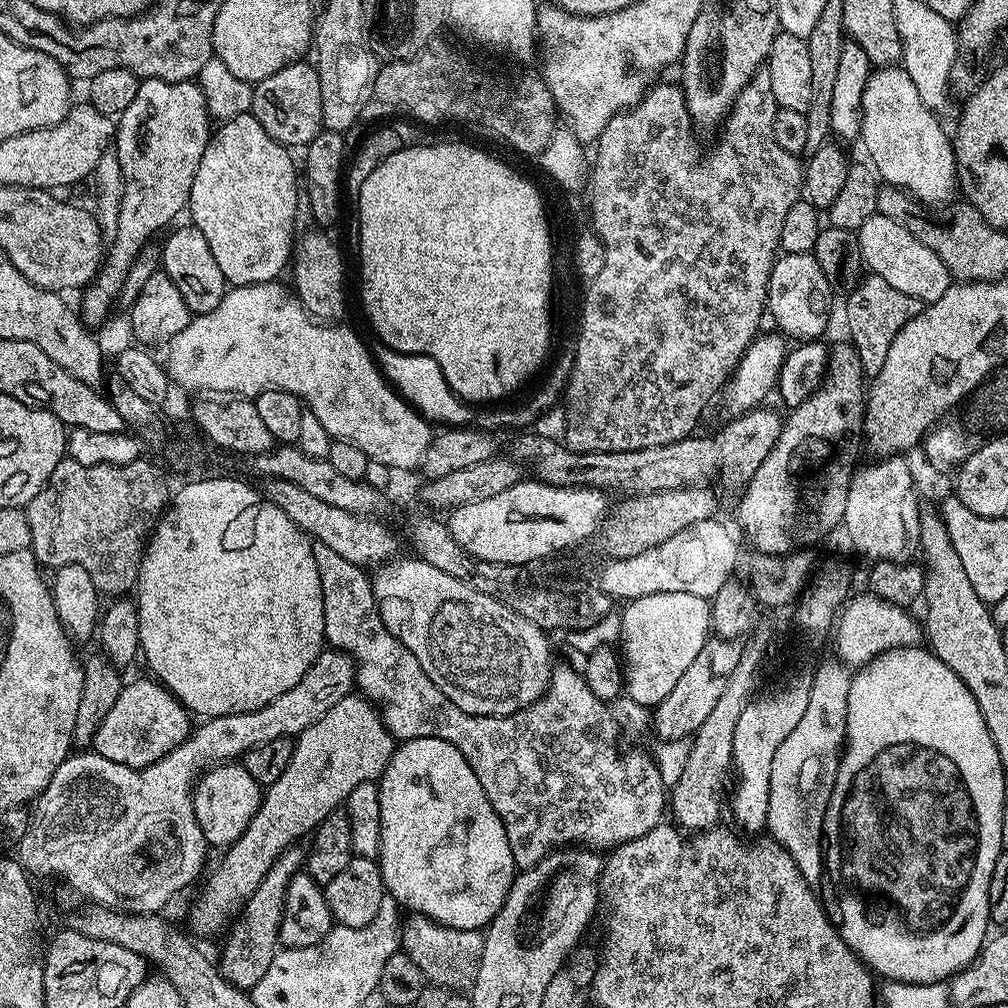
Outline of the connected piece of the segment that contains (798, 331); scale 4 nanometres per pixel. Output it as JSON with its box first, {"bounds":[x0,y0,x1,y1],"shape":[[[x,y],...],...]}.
{"bounds":[767,252,834,342],"shape":[[[784,252],[772,265],[768,279],[767,311],[770,320],[777,324],[779,331],[785,337],[796,342],[820,340],[823,332],[828,328],[828,315],[832,312],[832,297],[834,291],[830,282],[826,280],[818,258],[812,252],[794,254]]]}

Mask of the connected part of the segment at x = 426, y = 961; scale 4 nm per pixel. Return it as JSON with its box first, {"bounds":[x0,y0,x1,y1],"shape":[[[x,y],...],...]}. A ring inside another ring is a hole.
{"bounds":[400,916,484,990],"shape":[[[428,916],[403,917],[400,925],[402,951],[421,968],[425,981],[432,983],[433,980],[436,984],[445,984],[448,990],[455,989],[452,988],[455,984],[467,985],[473,979],[475,966],[480,962],[484,932],[466,930],[462,926],[453,926]]]}

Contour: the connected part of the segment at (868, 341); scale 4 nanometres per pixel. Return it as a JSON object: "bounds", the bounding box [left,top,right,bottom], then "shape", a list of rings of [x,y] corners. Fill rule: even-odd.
{"bounds":[844,274,926,378],"shape":[[[868,274],[858,285],[847,293],[848,301],[844,304],[844,320],[848,323],[848,336],[853,348],[858,354],[858,362],[862,366],[865,377],[871,378],[882,370],[886,362],[886,354],[898,338],[898,330],[917,316],[926,306],[911,294],[902,294],[902,290],[890,286],[883,278]]]}

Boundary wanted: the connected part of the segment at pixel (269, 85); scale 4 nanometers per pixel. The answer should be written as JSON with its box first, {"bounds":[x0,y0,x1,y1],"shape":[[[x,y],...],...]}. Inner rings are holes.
{"bounds":[251,62,324,146],"shape":[[[312,62],[287,64],[278,74],[255,81],[252,90],[251,115],[262,122],[266,134],[280,144],[306,146],[324,128],[322,118],[322,86],[318,82],[316,65]]]}

